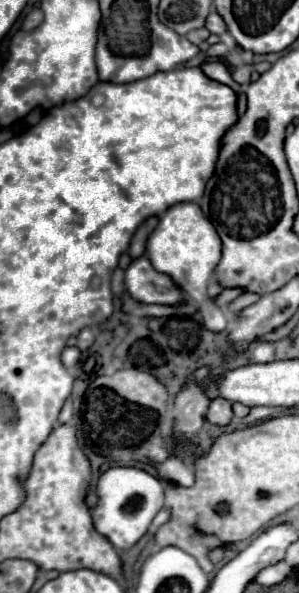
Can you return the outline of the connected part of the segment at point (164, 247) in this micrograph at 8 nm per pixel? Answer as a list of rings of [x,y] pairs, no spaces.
[[[176,203],[176,207],[170,207],[152,231],[146,245],[146,257],[152,261],[154,269],[170,275],[184,289],[186,297],[192,299],[202,313],[204,327],[214,333],[222,333],[230,325],[226,311],[212,303],[212,297],[208,297],[208,283],[216,271],[220,255],[220,235],[216,235],[216,227],[212,227],[212,221],[200,211],[198,203]]]

